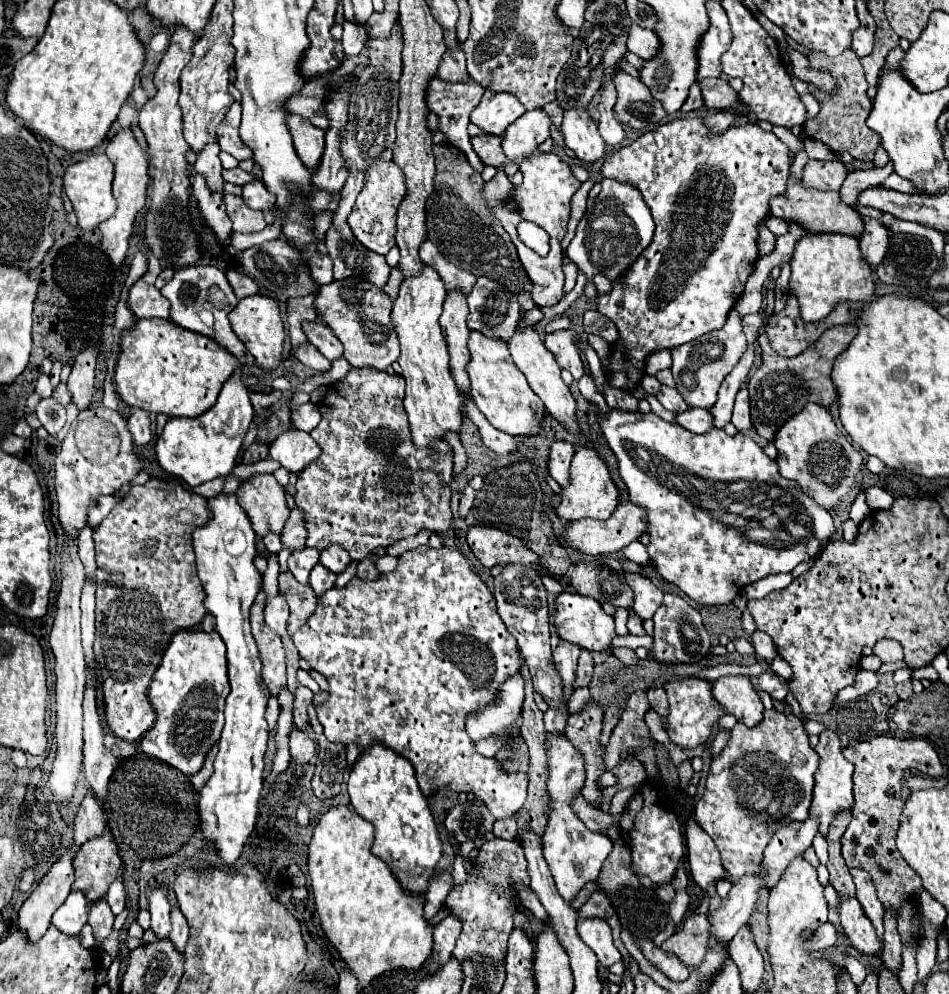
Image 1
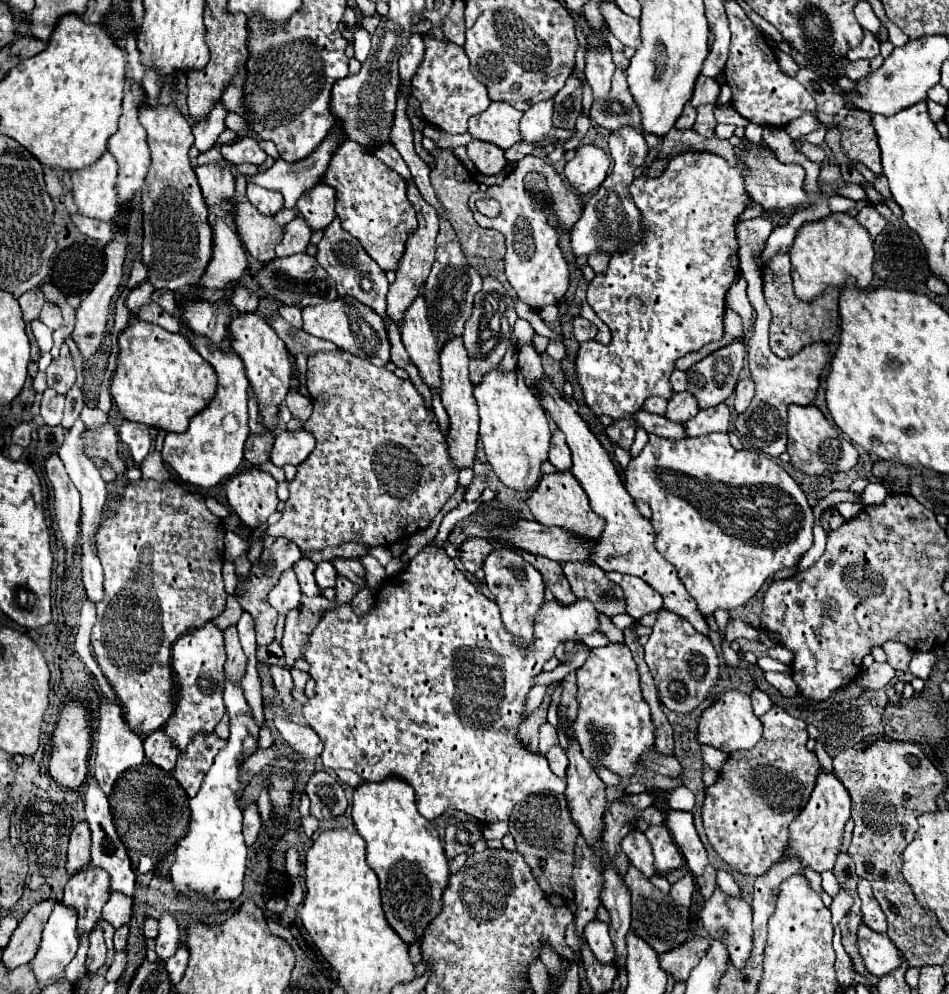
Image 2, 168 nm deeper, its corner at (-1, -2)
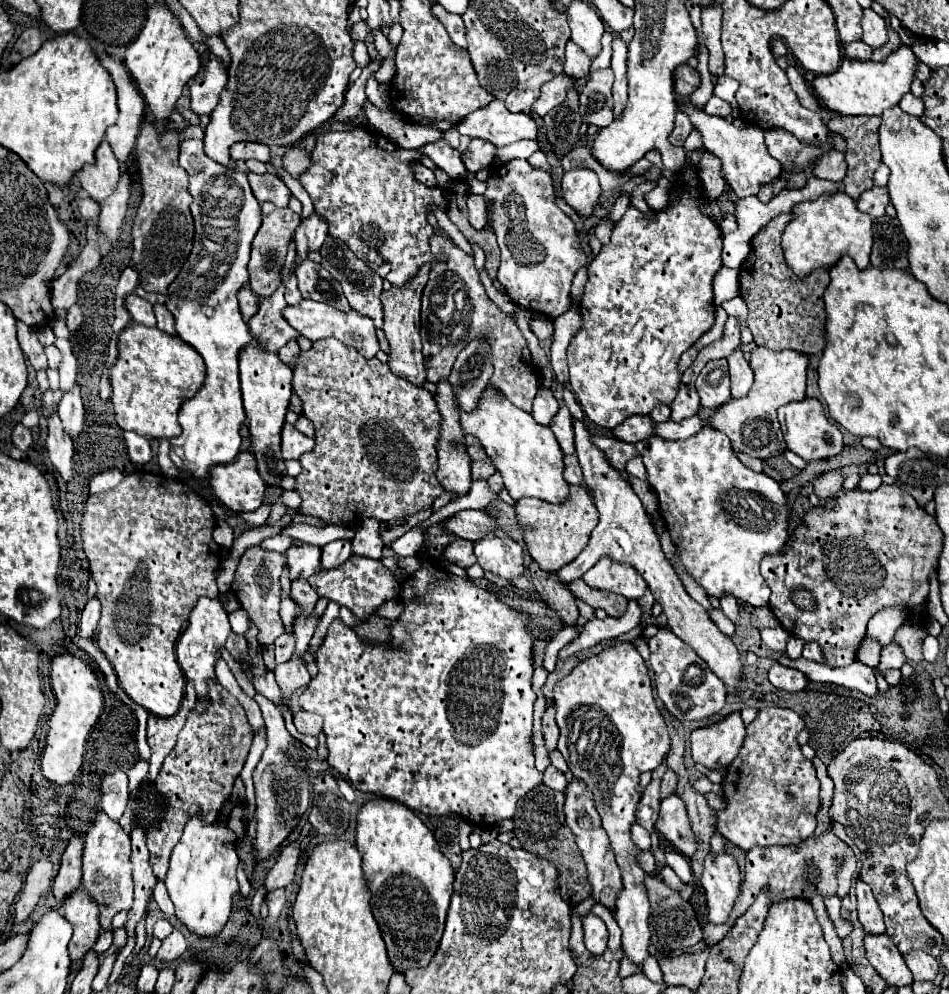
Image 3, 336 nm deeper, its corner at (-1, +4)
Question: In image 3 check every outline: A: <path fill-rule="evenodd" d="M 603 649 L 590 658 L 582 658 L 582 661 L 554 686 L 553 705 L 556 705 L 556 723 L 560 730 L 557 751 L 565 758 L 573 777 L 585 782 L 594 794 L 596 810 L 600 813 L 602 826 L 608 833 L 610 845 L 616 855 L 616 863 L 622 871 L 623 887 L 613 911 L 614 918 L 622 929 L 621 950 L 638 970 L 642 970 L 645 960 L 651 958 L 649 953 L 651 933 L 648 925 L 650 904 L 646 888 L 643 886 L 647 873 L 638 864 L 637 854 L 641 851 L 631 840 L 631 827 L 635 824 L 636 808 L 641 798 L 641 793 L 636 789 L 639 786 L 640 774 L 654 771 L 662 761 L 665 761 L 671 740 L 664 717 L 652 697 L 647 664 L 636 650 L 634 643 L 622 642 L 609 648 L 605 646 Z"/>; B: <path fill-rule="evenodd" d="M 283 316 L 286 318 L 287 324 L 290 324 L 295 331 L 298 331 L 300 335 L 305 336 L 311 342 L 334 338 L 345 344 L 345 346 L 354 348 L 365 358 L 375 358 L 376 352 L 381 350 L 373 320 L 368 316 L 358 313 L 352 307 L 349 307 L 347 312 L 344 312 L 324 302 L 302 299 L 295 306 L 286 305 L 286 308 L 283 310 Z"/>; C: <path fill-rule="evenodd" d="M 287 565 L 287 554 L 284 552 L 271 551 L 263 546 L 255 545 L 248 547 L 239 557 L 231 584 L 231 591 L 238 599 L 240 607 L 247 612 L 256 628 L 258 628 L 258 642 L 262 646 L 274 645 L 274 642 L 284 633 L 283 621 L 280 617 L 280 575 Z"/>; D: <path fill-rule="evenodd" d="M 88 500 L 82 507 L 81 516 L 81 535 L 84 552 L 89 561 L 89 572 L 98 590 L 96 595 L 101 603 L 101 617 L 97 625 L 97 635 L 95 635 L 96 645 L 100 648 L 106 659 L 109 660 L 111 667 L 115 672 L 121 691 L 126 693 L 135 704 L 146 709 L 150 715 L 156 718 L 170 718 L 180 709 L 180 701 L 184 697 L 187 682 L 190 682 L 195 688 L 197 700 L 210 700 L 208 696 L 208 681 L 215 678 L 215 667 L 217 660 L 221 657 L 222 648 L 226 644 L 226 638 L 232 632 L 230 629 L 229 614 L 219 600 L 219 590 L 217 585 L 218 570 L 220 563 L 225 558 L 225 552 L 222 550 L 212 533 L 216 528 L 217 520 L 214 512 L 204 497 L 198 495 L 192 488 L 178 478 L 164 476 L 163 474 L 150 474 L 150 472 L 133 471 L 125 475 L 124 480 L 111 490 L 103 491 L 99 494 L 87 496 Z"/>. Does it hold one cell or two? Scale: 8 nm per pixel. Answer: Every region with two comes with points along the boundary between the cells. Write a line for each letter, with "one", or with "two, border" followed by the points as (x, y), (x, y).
A: one
B: one
C: one
D: two, border (218, 598), (202, 596), (193, 606), (176, 640), (175, 658), (187, 681)

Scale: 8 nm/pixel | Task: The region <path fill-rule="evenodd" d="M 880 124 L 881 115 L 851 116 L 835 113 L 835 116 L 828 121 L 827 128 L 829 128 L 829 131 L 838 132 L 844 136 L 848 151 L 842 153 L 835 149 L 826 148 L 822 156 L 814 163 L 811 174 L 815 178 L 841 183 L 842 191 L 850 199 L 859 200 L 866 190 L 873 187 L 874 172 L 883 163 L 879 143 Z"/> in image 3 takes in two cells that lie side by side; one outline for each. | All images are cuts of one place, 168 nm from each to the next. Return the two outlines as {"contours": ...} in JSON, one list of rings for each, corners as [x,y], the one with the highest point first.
{"contours":[[[[835,113],[827,128],[829,131],[838,132],[846,139],[848,151],[845,152],[845,162],[847,164],[846,177],[841,181],[842,191],[850,199],[859,200],[860,196],[869,188],[873,187],[873,175],[876,169],[881,166],[882,156],[879,143],[879,125],[881,115],[878,116],[851,116]]],[[[826,148],[822,156],[814,163],[811,174],[815,178],[841,183],[847,174],[845,153]]]]}

